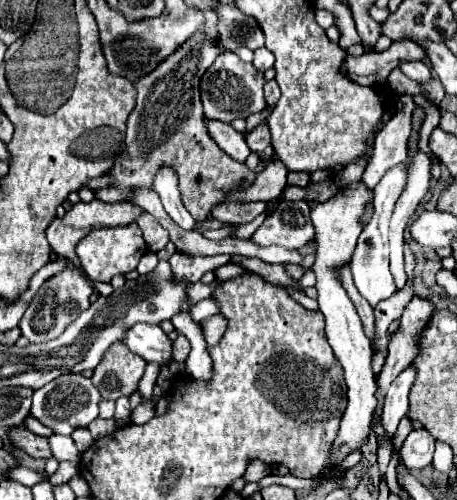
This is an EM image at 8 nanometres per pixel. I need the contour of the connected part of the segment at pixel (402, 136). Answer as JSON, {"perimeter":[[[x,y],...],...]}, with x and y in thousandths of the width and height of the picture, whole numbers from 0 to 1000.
{"perimeter":[[[875,192],[871,220],[858,232],[858,240],[832,260],[823,272],[823,296],[810,328],[796,340],[792,364],[818,376],[827,360],[849,344],[849,336],[875,328],[893,312],[893,272],[897,272],[897,224],[906,216],[902,192]]]}

